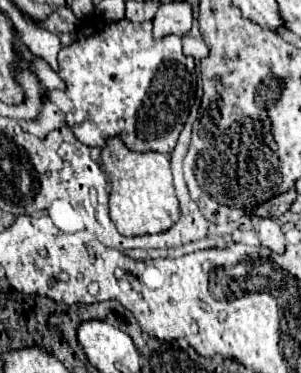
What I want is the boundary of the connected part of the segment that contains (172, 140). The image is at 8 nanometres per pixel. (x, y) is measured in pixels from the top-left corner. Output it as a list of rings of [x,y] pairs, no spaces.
[[[96,20],[78,28],[78,40],[58,54],[60,78],[66,82],[66,94],[74,108],[66,114],[66,122],[72,126],[76,138],[86,146],[104,146],[106,138],[118,136],[130,150],[148,152],[156,150],[170,154],[176,146],[178,134],[188,118],[188,110],[196,94],[196,70],[194,58],[182,54],[182,38],[166,36],[160,42],[152,38],[152,22],[106,22]]]

